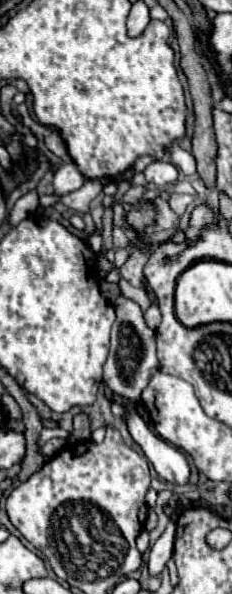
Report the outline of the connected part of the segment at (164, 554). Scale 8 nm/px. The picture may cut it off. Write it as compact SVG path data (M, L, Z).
M168 524L164 534L150 548L150 560L148 560L150 576L156 576L164 570L166 562L172 558L172 550L174 550L174 524Z

